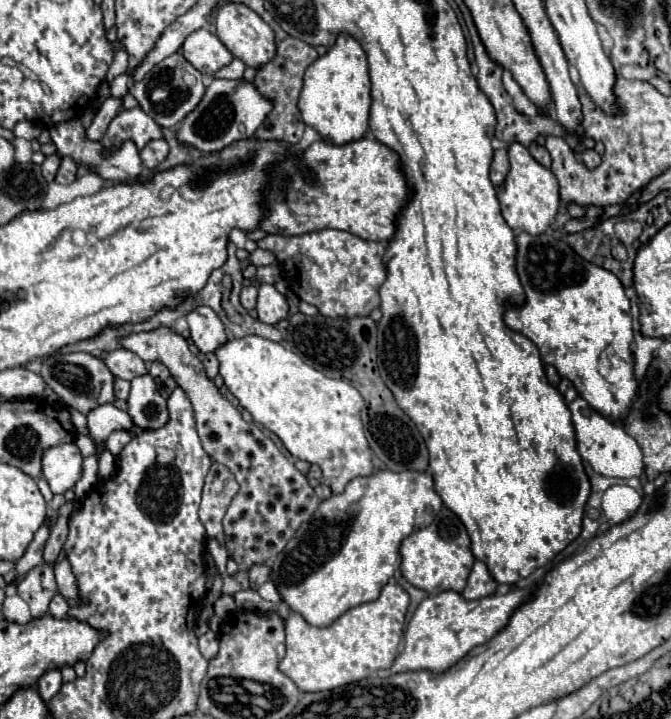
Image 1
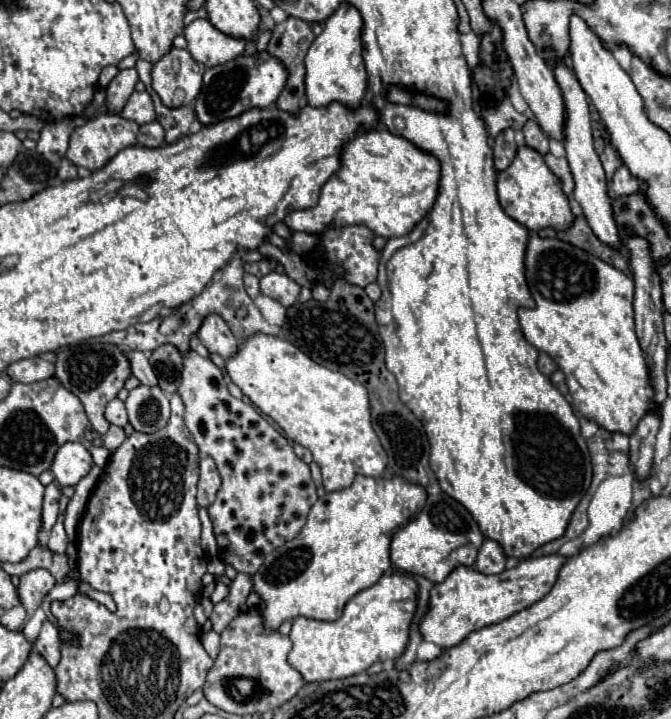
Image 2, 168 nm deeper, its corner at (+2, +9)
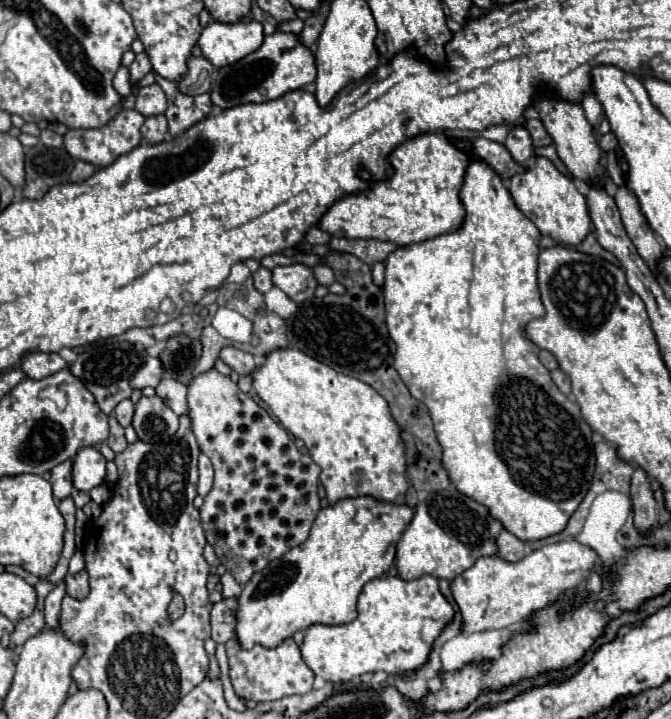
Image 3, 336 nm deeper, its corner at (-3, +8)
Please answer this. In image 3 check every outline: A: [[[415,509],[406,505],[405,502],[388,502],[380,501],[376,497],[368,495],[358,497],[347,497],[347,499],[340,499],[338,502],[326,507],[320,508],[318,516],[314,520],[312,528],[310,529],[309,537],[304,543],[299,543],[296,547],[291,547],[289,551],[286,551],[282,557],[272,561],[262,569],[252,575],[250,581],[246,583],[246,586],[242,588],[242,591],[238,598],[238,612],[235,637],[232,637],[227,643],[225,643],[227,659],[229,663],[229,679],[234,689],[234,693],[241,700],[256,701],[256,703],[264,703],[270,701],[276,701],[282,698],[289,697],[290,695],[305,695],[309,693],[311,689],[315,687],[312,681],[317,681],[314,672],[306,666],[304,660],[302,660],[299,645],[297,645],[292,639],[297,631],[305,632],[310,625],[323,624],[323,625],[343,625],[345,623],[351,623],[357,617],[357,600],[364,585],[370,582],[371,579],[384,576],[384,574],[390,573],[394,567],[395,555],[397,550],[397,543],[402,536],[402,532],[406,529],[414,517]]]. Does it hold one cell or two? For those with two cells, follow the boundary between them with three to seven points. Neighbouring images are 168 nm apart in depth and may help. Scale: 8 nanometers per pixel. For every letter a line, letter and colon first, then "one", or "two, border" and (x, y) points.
A: two, border (235, 635), (245, 648), (258, 643), (272, 647), (284, 638), (291, 637)

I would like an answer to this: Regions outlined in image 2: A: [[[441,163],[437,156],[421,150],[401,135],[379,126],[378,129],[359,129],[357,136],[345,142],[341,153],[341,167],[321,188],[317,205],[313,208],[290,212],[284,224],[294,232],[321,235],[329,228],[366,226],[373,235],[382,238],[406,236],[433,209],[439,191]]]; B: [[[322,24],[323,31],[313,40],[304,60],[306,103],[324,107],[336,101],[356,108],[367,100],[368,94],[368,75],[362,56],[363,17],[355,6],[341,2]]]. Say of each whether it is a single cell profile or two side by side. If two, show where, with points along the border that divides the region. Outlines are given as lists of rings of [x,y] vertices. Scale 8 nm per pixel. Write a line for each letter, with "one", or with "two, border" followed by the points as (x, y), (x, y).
A: one
B: one

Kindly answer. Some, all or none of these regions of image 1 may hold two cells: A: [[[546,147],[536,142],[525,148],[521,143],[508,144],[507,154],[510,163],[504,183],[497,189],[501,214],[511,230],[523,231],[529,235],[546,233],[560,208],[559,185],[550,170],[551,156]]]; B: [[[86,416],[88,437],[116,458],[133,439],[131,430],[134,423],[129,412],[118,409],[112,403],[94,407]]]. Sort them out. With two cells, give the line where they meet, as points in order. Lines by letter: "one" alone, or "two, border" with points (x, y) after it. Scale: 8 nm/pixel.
A: two, border (528, 148), (528, 152), (549, 169)
B: two, border (130, 432), (124, 429), (115, 430), (101, 445)

